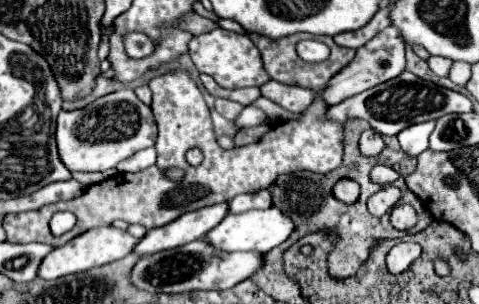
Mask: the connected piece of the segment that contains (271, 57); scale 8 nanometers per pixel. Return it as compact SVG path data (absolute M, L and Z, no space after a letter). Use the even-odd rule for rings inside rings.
M252 33L250 39L260 49L262 59L264 59L264 69L266 69L266 73L274 81L280 81L280 83L286 83L286 85L298 85L298 87L306 87L306 89L322 89L322 85L326 85L330 81L330 77L336 75L336 71L340 71L344 65L348 65L352 61L352 57L354 57L354 49L340 47L340 45L334 43L334 39L330 39L328 36L296 33L296 35L284 37L284 39L268 39L268 37L262 37L262 35ZM306 39L316 39L322 41L322 43L326 43L330 47L330 57L326 61L320 61L320 63L306 63L300 57L296 57L296 43Z

